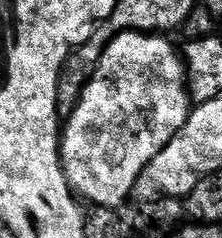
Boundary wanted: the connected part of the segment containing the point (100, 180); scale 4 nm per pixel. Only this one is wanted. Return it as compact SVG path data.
M121 33L116 39L109 42L109 46L103 51L101 61L97 65L97 70L93 72L89 82L85 84L85 90L81 92L81 98L77 100L77 105L73 108L73 112L68 114L67 120L64 122L63 132L61 134L61 165L65 168L65 178L69 180L69 187L73 190L78 198L86 197L89 201L94 201L94 206L107 209L110 211L120 210L120 205L125 200L133 197L133 188L139 179L141 172L151 163L151 159L155 159L155 155L159 155L159 151L163 151L163 147L167 147L167 143L171 143L171 139L175 139L175 135L185 126L189 114L191 112L191 98L189 96L189 75L185 68L185 62L179 49L169 42L170 38L165 35L155 33Z

